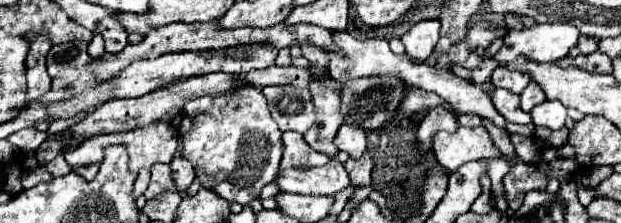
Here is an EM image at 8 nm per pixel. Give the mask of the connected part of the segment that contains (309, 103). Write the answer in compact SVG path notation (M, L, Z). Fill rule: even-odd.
M265 86L263 94L267 98L273 120L279 124L283 132L295 130L305 134L305 130L313 126L315 106L307 88Z

